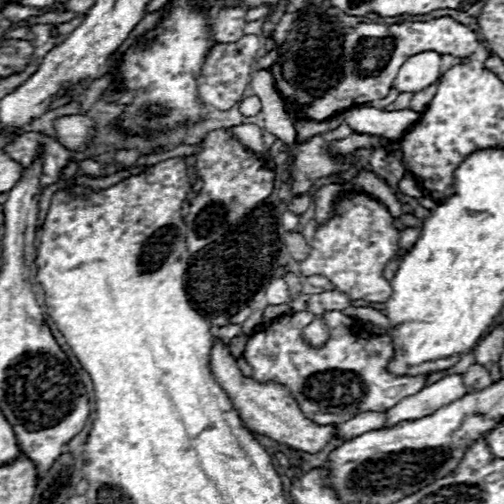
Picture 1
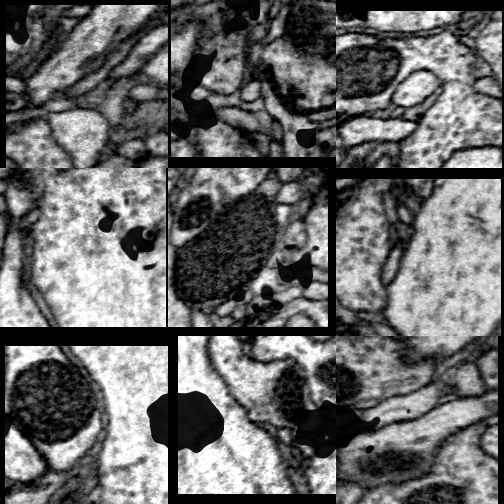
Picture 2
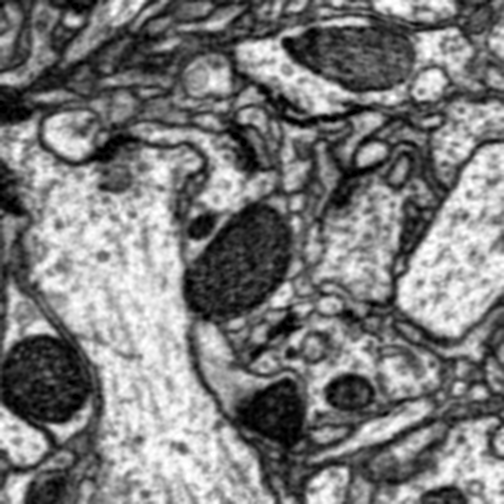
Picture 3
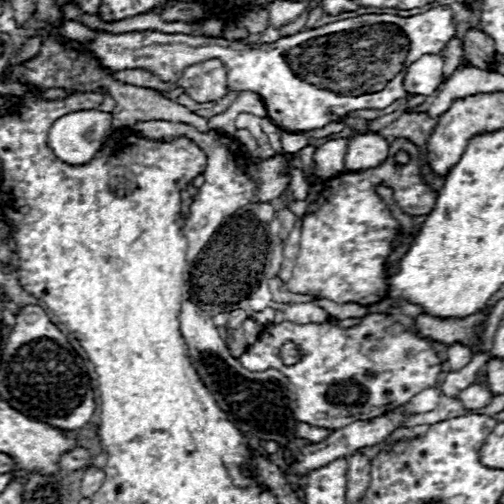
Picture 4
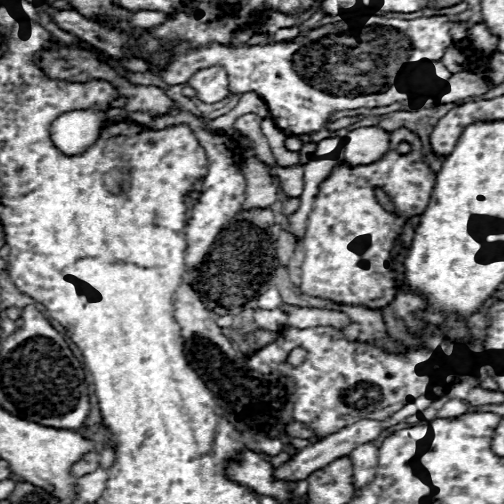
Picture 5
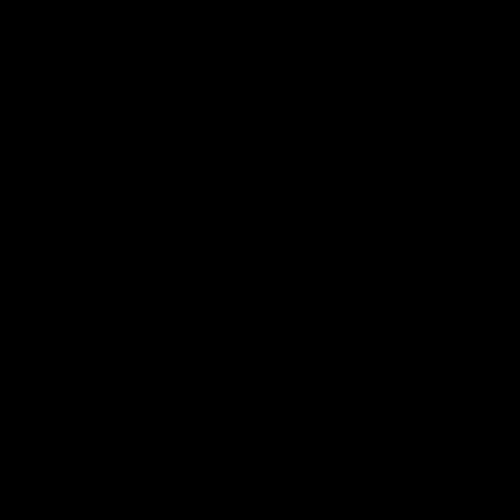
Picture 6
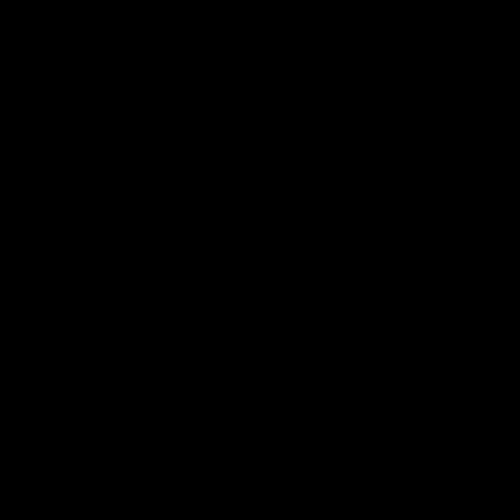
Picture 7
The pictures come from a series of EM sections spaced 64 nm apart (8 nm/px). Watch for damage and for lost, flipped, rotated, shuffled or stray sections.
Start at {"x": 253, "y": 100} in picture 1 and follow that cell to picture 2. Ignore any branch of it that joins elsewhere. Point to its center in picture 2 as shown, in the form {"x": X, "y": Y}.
{"x": 252, "y": 91}

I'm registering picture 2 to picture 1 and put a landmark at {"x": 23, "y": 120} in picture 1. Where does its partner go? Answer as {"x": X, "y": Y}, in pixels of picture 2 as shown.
{"x": 26, "y": 118}

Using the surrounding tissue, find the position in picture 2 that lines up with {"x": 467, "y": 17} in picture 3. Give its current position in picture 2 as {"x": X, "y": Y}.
{"x": 459, "y": 19}

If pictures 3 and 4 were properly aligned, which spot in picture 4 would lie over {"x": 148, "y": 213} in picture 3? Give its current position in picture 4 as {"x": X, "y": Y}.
{"x": 150, "y": 215}

